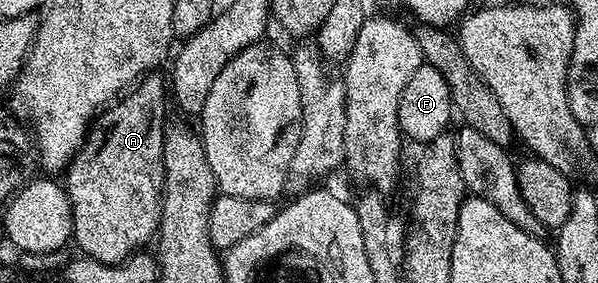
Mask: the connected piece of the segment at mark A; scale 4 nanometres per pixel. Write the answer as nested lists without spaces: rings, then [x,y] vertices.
[[[149,79],[140,82],[141,90],[118,96],[92,122],[81,149],[64,170],[63,188],[69,194],[73,212],[72,240],[84,256],[99,263],[119,265],[133,253],[138,252],[158,232],[161,215],[161,197],[164,187],[163,147],[166,122],[165,97],[157,93]]]

